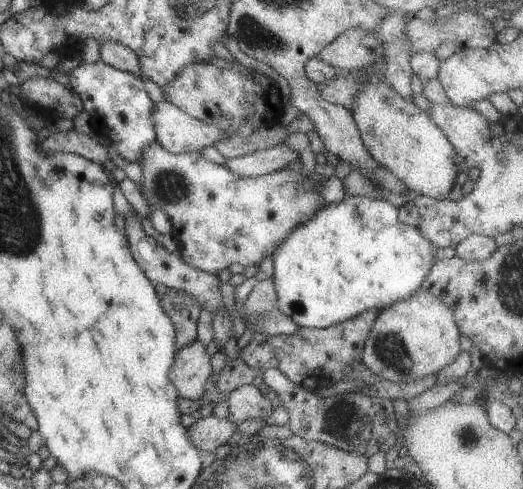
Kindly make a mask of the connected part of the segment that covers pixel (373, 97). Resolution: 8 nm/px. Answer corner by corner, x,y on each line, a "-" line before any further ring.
370,81
359,90
357,97
353,100
351,113
365,148
369,150
375,163
390,170
397,178
404,181
408,190
420,192
426,199
436,201
457,193
462,177
458,174
457,164
454,164
454,147
440,127
432,122
426,111
400,96
400,93
386,82

